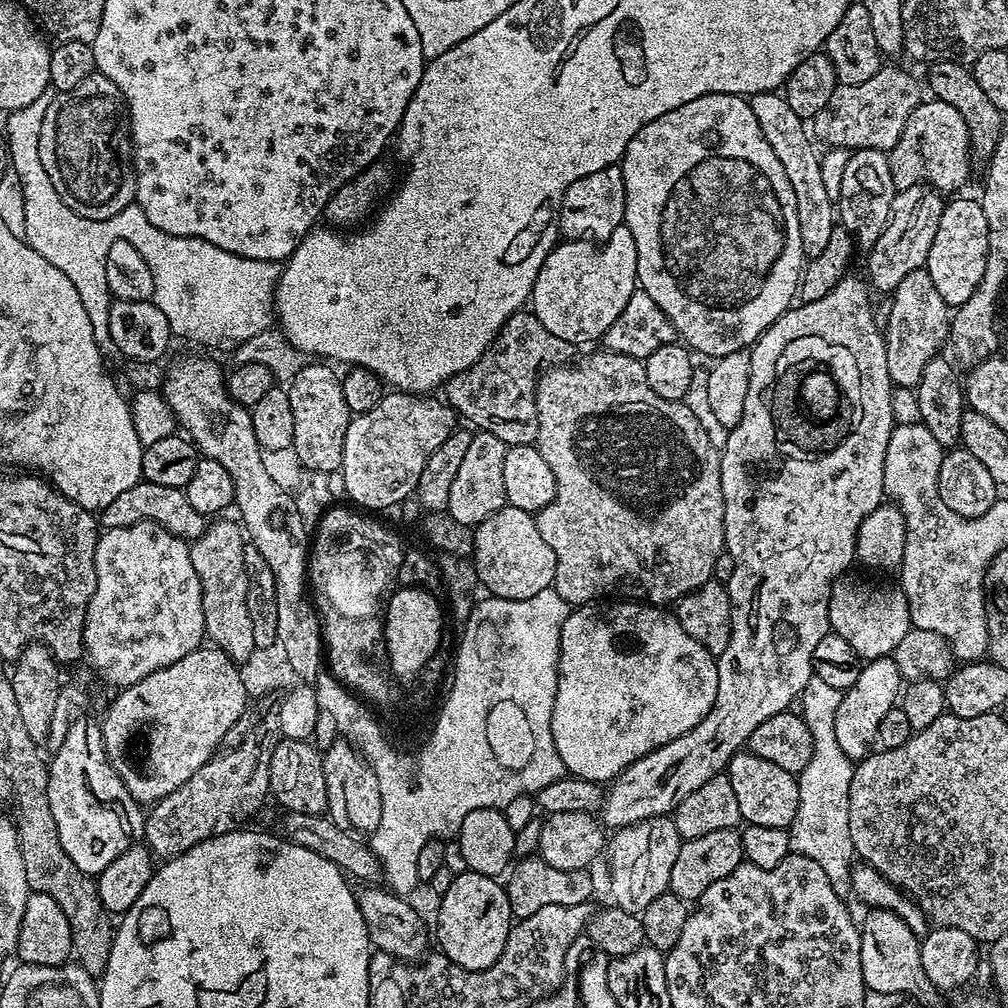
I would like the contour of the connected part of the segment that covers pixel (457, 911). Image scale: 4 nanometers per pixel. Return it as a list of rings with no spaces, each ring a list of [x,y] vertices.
[[[466,871],[454,876],[450,890],[439,897],[438,903],[434,940],[440,943],[439,951],[471,972],[489,968],[502,954],[514,923],[507,887],[499,879]]]

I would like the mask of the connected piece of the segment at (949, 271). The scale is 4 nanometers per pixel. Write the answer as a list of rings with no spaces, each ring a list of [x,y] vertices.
[[[976,198],[949,199],[942,210],[942,219],[938,221],[938,234],[934,234],[926,265],[942,302],[957,306],[974,294],[985,273],[986,254],[987,224],[981,201]]]

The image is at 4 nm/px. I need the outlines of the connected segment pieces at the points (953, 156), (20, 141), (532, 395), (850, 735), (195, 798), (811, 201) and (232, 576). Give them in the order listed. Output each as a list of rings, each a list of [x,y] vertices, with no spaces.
[[[935,98],[925,99],[910,114],[906,122],[906,130],[902,130],[902,138],[888,153],[890,162],[890,178],[894,178],[897,192],[910,190],[910,186],[925,183],[941,194],[952,194],[968,180],[974,169],[974,161],[970,155],[970,134],[966,130],[966,122],[962,122],[962,114],[950,106],[950,102],[942,102]]]
[[[51,91],[43,92],[38,94],[38,98],[34,98],[34,102],[30,102],[30,106],[22,106],[7,113],[8,121],[4,124],[4,132],[8,135],[8,163],[10,168],[19,174],[22,182],[25,203],[24,240],[34,250],[38,250],[38,254],[42,254],[46,262],[58,266],[58,270],[62,270],[62,274],[70,278],[74,290],[78,290],[78,298],[82,298],[82,304],[88,304],[88,308],[100,308],[100,304],[104,304],[104,296],[109,292],[106,286],[106,254],[115,240],[126,240],[138,250],[150,266],[155,288],[152,301],[166,316],[173,337],[184,338],[208,348],[232,352],[246,340],[271,329],[275,317],[276,284],[280,279],[281,270],[281,265],[277,261],[244,259],[193,236],[166,234],[152,225],[150,218],[146,218],[140,205],[135,202],[126,206],[126,210],[118,210],[114,218],[91,220],[74,214],[74,210],[70,210],[70,206],[66,206],[62,198],[58,198],[50,177],[46,175],[46,169],[42,167],[42,154],[38,154],[38,134],[42,134],[42,118],[46,118],[46,110],[50,107],[52,97]]]
[[[531,311],[513,314],[494,338],[491,349],[466,370],[442,385],[442,396],[457,417],[469,420],[473,429],[494,434],[506,445],[535,444],[538,434],[536,387],[540,373],[575,361],[577,345],[554,338]]]
[[[891,655],[869,660],[861,667],[858,682],[843,689],[841,705],[835,719],[835,737],[844,754],[853,762],[859,762],[873,751],[878,734],[878,722],[898,700],[902,692],[902,677]]]
[[[279,715],[264,716],[260,721],[253,723],[246,734],[245,741],[237,749],[221,751],[215,758],[207,760],[202,767],[194,770],[178,790],[166,794],[166,798],[156,801],[151,805],[150,814],[144,818],[143,843],[153,857],[161,861],[173,860],[180,856],[190,846],[202,842],[206,838],[214,838],[218,834],[235,832],[260,808],[260,803],[269,799],[270,793],[270,754],[274,754],[274,746],[281,740]]]
[[[779,91],[754,94],[750,97],[750,103],[754,118],[758,118],[758,126],[762,126],[766,142],[770,142],[770,150],[774,150],[778,162],[782,162],[786,170],[786,178],[790,178],[798,210],[798,234],[802,234],[805,257],[822,254],[822,250],[826,250],[830,243],[830,234],[834,234],[838,227],[838,212],[834,207],[833,196],[826,194],[826,186],[822,183],[821,153],[816,152],[817,145],[806,127],[806,121],[794,114],[794,110],[790,110],[790,102],[786,102],[786,98]]]
[[[228,518],[213,519],[202,535],[191,541],[190,562],[194,562],[194,574],[198,574],[198,582],[202,586],[205,637],[231,660],[241,662],[250,658],[257,648],[250,610],[246,610],[246,536],[235,519],[224,519]]]

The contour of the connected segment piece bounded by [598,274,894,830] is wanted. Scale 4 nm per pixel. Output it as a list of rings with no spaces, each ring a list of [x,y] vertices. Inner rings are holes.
[[[845,274],[834,286],[826,298],[818,298],[818,302],[801,303],[783,312],[773,322],[760,339],[752,345],[750,351],[750,390],[746,390],[746,410],[742,410],[742,422],[734,426],[728,433],[724,447],[720,449],[720,469],[722,470],[722,502],[724,503],[724,547],[727,559],[732,559],[732,573],[726,579],[726,587],[732,603],[732,633],[726,650],[716,657],[718,670],[718,694],[714,698],[714,706],[694,730],[686,730],[678,738],[666,742],[658,750],[638,758],[629,768],[620,773],[607,785],[604,793],[604,805],[598,816],[605,829],[615,830],[631,824],[642,822],[646,818],[666,816],[675,813],[676,808],[686,798],[686,794],[694,794],[702,782],[710,782],[710,778],[721,775],[727,769],[730,758],[747,745],[750,734],[766,722],[766,718],[774,718],[774,714],[789,711],[801,699],[803,688],[814,675],[812,671],[812,655],[814,646],[830,631],[831,590],[837,579],[849,571],[856,560],[856,539],[862,522],[868,515],[885,503],[884,495],[884,463],[886,462],[886,442],[890,442],[890,434],[894,427],[892,420],[892,392],[894,385],[890,378],[890,370],[886,370],[886,346],[884,334],[874,324],[873,305],[868,304],[870,288],[863,279],[852,274]]]

